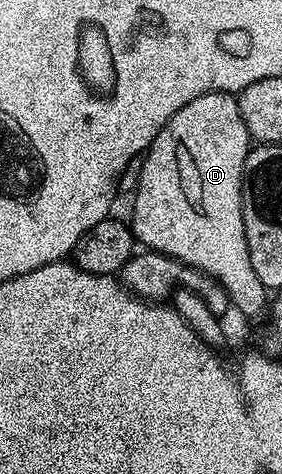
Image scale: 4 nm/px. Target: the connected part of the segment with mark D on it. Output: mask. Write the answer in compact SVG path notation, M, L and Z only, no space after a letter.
M212 92L211 94L203 94L199 98L195 98L193 104L183 106L183 110L175 113L165 123L163 130L159 130L159 134L153 139L151 150L144 153L145 169L137 176L137 193L133 196L133 204L137 207L137 217L131 220L133 239L138 245L144 246L148 251L161 252L164 256L182 260L185 264L190 264L190 266L197 268L200 272L206 272L208 276L215 277L227 290L230 305L238 313L241 313L244 308L249 306L251 292L259 292L259 290L251 290L251 284L259 282L259 274L255 274L255 269L251 267L251 258L249 257L247 238L245 237L245 227L243 226L243 210L241 209L243 166L245 165L245 159L251 147L249 131L244 127L243 114L239 114L236 95L227 92Z

